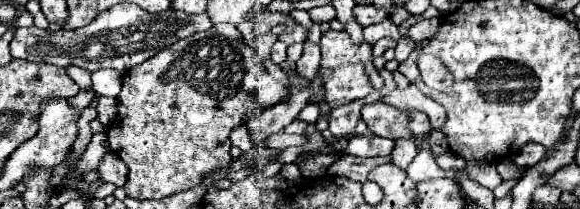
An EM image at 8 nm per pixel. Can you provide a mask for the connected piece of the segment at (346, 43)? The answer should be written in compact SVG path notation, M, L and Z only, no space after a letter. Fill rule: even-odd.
M325 31L321 37L321 77L323 77L323 87L325 87L325 101L329 103L329 107L339 107L339 105L347 105L351 101L363 99L371 93L371 83L369 77L365 73L365 61L373 57L371 53L371 45L363 43L361 47L353 47L349 35L345 35L345 31Z

